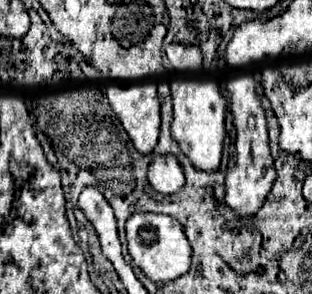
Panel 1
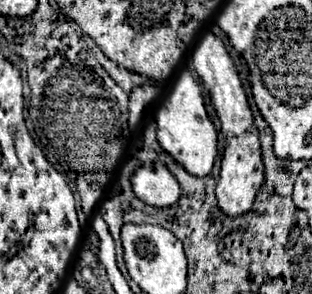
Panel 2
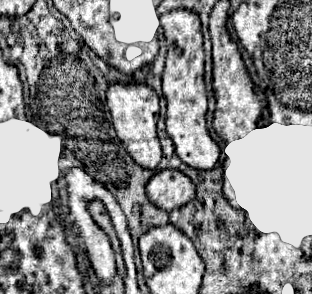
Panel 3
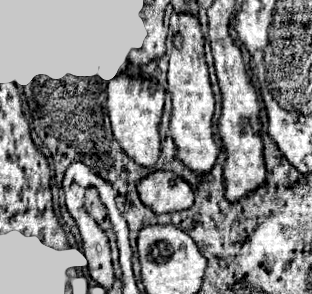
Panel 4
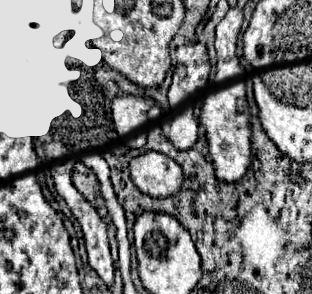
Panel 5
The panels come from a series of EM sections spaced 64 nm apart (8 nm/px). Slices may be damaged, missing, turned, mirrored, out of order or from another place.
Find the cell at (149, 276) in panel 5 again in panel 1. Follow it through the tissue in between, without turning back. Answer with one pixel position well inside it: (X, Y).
(156, 241)

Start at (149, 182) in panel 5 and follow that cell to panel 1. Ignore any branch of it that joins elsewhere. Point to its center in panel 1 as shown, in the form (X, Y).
(166, 176)

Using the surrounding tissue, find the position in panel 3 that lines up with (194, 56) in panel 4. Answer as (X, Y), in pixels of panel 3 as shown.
(191, 54)

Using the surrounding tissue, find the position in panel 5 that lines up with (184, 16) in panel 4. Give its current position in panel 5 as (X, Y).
(192, 47)

